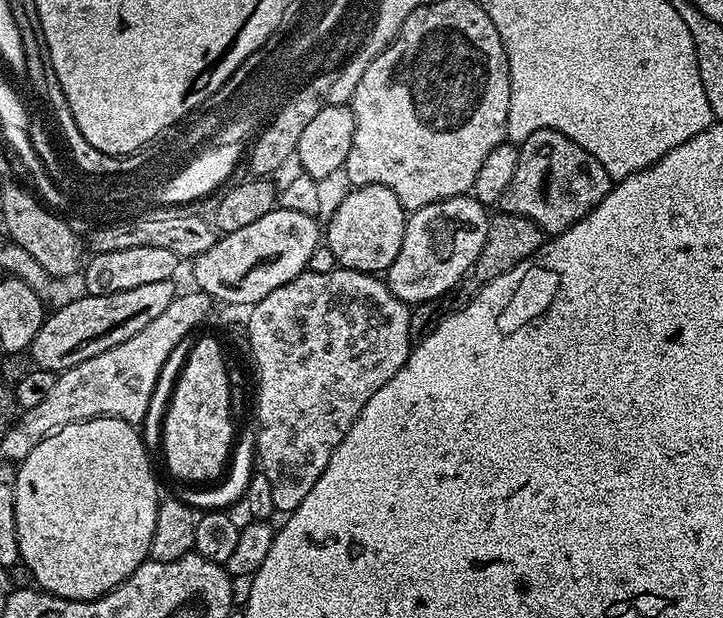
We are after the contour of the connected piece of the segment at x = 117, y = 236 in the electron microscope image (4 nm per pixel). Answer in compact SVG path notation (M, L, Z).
M156 206L146 211L148 213L145 216L136 216L133 220L120 220L117 224L108 224L105 228L96 228L93 230L90 240L91 251L97 253L109 252L110 250L130 250L134 246L158 246L161 250L170 250L170 254L181 258L201 256L206 250L210 250L210 246L216 244L218 232L209 221L208 225L198 213L190 211L194 210L189 210L184 206Z

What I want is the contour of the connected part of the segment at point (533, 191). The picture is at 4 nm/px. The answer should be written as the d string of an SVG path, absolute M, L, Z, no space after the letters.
M552 128L534 130L530 138L519 145L518 167L514 169L514 178L506 186L499 207L515 216L524 216L532 220L545 234L559 234L578 222L612 189L610 174L582 146L578 146L561 132Z

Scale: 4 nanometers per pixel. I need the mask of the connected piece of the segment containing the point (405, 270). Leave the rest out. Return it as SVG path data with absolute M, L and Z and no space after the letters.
M471 194L439 200L411 213L404 226L402 250L386 273L388 289L409 306L453 291L459 285L456 283L473 271L486 242L489 219L489 209Z

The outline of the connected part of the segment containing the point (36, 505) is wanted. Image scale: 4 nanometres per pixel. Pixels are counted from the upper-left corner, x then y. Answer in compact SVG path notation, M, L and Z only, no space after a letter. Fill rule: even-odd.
M99 416L93 420L78 420L74 424L68 424L64 428L60 428L54 434L50 434L42 442L38 442L38 446L34 446L34 450L30 450L30 454L24 460L19 461L18 467L14 472L14 483L16 485L16 529L18 530L18 550L20 551L20 559L23 567L28 567L28 572L33 576L35 587L49 592L52 596L61 596L67 600L96 600L99 596L104 596L111 588L116 588L125 580L130 578L130 574L134 574L134 570L138 570L138 566L149 559L148 551L150 550L150 538L154 538L154 522L156 521L156 505L160 503L161 493L156 493L156 476L152 473L152 460L148 457L148 452L144 449L144 444L140 441L140 436L135 427L126 423L124 420L119 420L113 416Z

